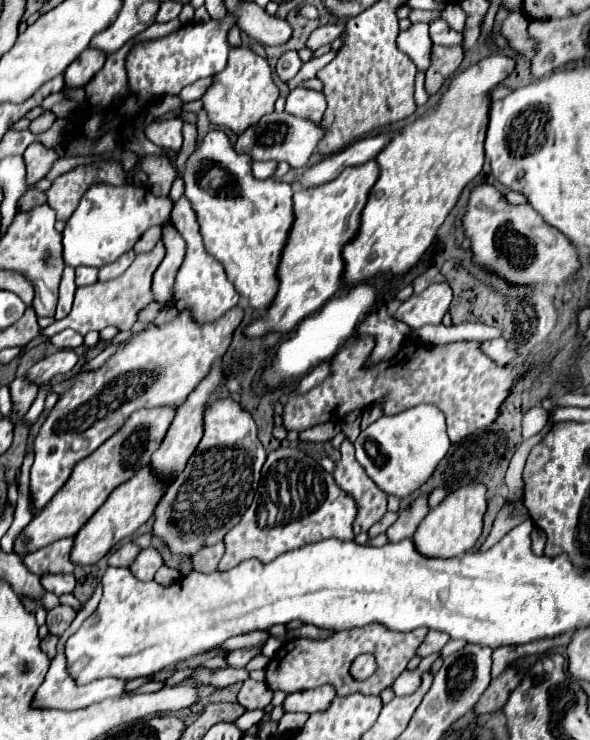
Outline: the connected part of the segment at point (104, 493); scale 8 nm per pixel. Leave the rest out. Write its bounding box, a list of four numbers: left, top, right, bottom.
[14,407,176,557]

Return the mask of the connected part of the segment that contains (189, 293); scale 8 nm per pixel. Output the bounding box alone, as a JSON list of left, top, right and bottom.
[170,197,240,323]

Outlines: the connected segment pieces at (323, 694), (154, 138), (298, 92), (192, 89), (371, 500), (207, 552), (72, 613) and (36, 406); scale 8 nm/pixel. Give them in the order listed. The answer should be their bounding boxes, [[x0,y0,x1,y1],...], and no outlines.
[[284,685,336,713],[144,119,182,151],[286,87,326,123],[180,77,212,103],[334,441,386,533],[192,543,224,573],[46,607,76,635],[25,383,50,428]]

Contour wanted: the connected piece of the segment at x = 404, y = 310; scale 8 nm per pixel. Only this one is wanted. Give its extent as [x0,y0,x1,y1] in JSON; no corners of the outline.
[394,283,452,329]

